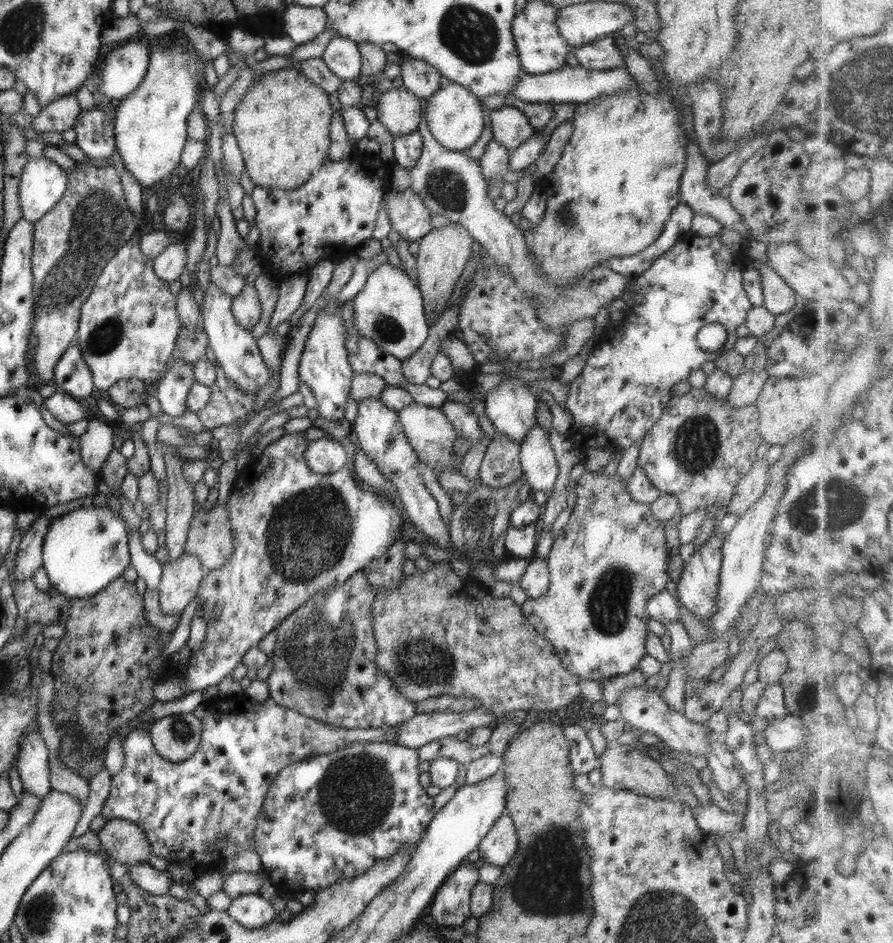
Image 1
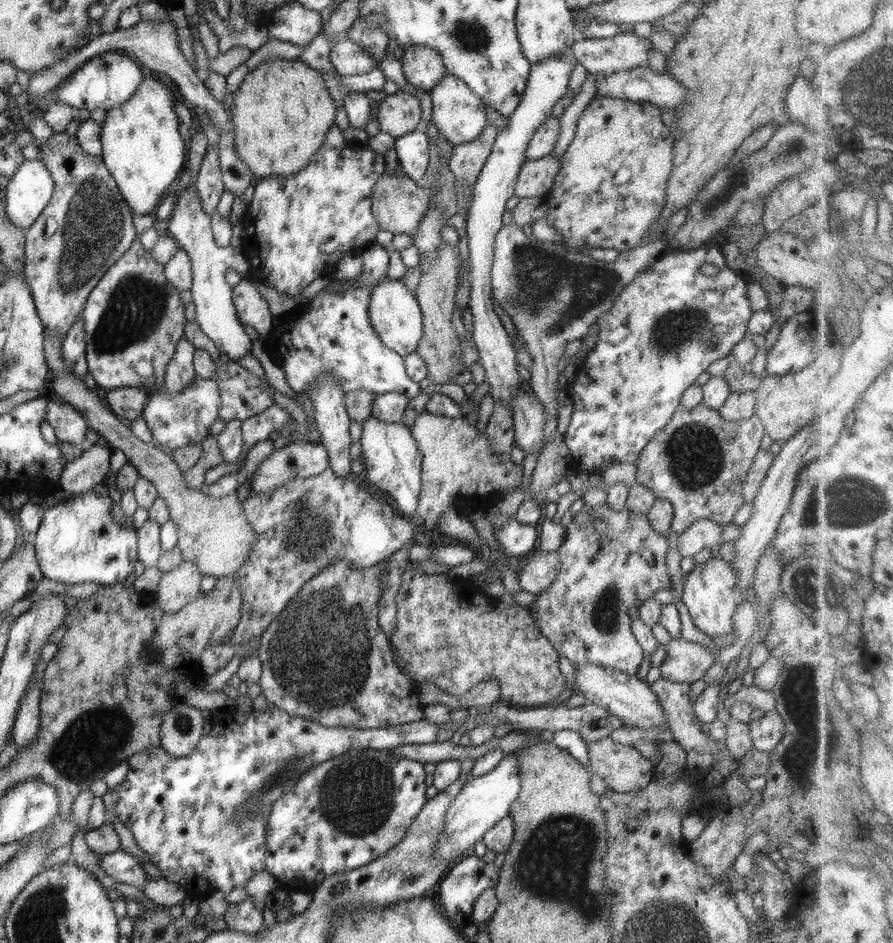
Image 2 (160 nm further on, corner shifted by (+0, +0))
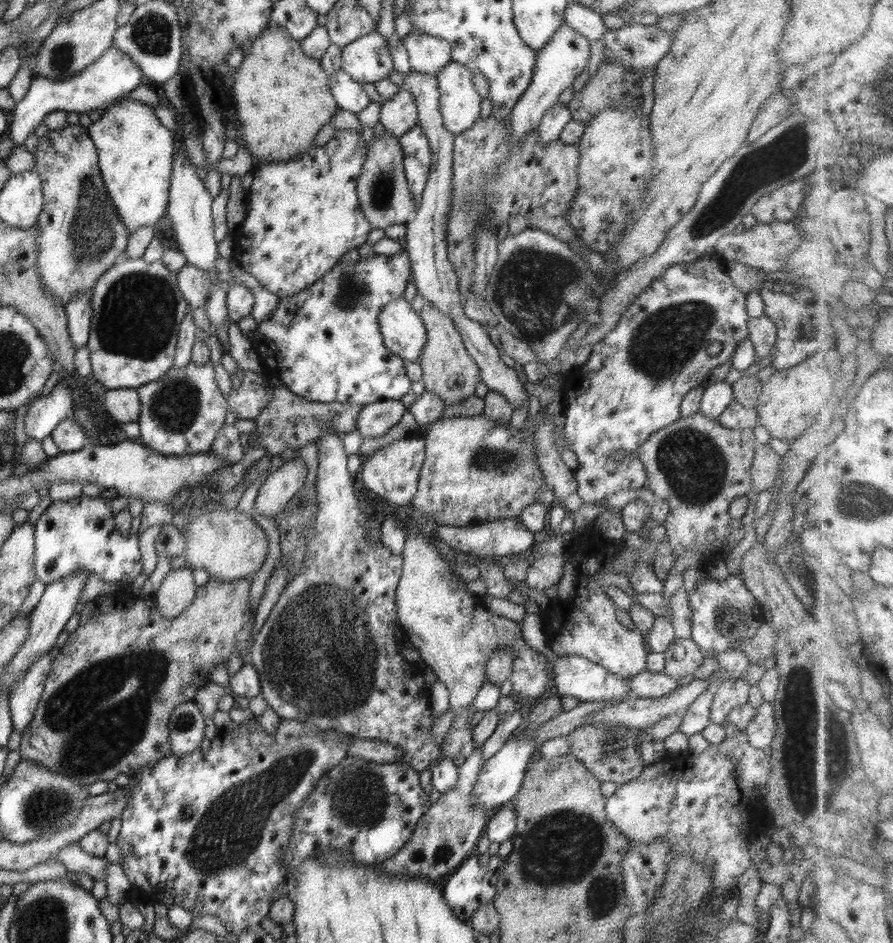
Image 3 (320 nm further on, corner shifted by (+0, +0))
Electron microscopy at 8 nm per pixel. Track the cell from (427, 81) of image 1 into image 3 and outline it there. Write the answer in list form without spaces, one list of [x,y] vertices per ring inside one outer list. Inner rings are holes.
[[[410,31],[402,44],[408,52],[412,72],[436,76],[452,61],[450,44],[425,32]]]

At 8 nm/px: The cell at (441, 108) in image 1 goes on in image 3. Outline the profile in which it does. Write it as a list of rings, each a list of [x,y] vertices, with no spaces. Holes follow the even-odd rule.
[[[452,61],[435,76],[441,93],[439,108],[443,124],[453,135],[473,127],[481,119],[483,98],[472,82],[473,76],[466,66]]]

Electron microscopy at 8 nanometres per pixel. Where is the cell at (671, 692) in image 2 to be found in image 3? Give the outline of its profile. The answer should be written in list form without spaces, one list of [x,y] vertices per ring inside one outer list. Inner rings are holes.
[[[642,672],[628,679],[632,696],[636,698],[658,698],[676,690],[677,680],[664,673]]]

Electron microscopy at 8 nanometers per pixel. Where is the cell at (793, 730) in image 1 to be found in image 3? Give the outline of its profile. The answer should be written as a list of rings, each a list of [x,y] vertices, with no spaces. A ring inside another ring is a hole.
[[[764,701],[756,711],[754,718],[748,723],[744,732],[751,745],[770,752],[772,739],[776,736],[777,726],[774,718],[774,707],[771,702]]]

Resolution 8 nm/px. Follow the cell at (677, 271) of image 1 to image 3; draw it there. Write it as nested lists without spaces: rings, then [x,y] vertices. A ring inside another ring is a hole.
[[[706,254],[694,262],[667,268],[633,300],[614,330],[592,346],[588,361],[578,368],[582,380],[574,380],[576,386],[570,388],[572,393],[568,391],[564,402],[566,422],[563,434],[571,442],[570,450],[576,454],[579,464],[574,472],[577,493],[584,504],[595,504],[618,490],[647,488],[649,476],[640,460],[635,457],[619,464],[609,457],[616,450],[638,450],[653,432],[670,426],[681,417],[680,405],[684,395],[702,384],[715,366],[728,362],[736,347],[748,339],[751,318],[745,302],[746,294],[734,286],[723,264]],[[714,340],[722,344],[722,350],[712,356],[708,353],[708,345]]]

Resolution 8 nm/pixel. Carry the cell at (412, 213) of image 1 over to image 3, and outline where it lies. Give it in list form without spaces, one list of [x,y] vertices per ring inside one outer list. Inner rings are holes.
[[[386,131],[367,144],[367,153],[362,163],[362,172],[356,178],[356,193],[362,214],[373,228],[386,228],[393,224],[406,224],[415,213],[415,204],[403,168],[404,153],[399,137]]]

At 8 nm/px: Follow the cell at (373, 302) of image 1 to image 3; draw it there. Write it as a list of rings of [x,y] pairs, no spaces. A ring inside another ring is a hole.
[[[404,294],[382,309],[378,324],[384,344],[392,353],[405,361],[419,362],[426,346],[427,330],[422,318],[412,309],[411,303],[404,299]]]

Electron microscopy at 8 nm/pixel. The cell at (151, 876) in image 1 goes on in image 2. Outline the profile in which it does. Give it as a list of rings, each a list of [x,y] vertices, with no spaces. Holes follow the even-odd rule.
[[[124,848],[101,855],[99,865],[115,882],[125,882],[140,888],[140,890],[148,879],[152,879],[144,873],[137,857],[125,851]]]

